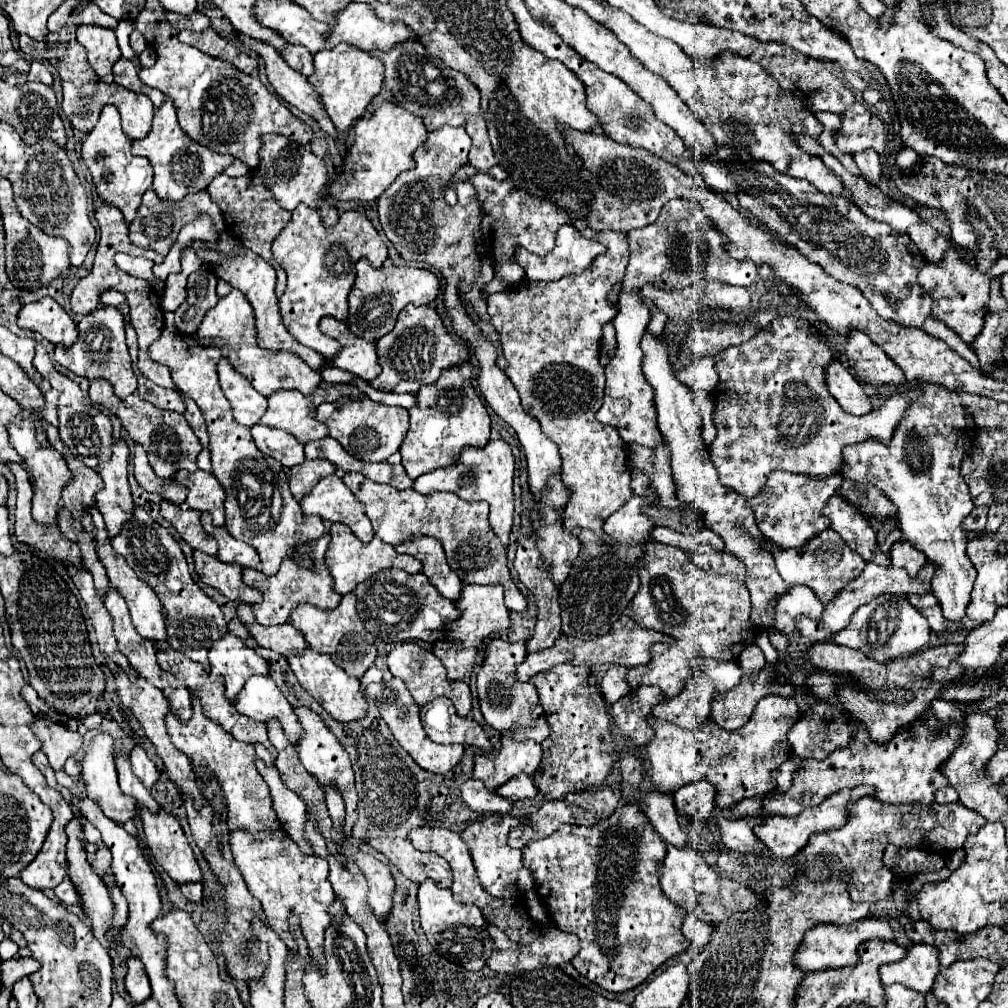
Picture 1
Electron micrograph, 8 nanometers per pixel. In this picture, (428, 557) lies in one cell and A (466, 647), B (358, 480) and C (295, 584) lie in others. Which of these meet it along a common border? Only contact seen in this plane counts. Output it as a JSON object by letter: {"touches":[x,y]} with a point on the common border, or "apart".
{"A":{"touches":[460,594]},"B":{"touches":[443,551]},"C":"apart"}

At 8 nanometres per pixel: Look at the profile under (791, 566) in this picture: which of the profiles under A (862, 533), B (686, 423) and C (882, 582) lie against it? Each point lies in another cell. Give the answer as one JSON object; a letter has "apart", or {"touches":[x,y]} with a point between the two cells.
{"A":{"touches":[847,544]},"B":{"touches":[774,563]},"C":{"touches":[846,585]}}

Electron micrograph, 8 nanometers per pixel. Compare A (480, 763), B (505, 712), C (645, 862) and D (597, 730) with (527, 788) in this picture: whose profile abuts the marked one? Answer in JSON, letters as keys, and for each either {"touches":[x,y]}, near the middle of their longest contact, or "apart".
{"A":{"touches":[511,778]},"B":"apart","C":"apart","D":{"touches":[535,785]}}

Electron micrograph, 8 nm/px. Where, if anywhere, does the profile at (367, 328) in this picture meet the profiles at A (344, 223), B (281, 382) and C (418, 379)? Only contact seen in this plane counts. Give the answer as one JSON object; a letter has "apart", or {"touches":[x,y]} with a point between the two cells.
{"A":{"touches":[354,280]},"B":"apart","C":{"touches":[399,314]}}

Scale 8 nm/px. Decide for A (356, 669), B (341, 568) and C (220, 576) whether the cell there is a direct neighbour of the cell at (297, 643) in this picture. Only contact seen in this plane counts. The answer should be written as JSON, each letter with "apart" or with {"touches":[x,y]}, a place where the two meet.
{"A":{"touches":[299,631]},"B":"apart","C":{"touches":[245,603]}}

